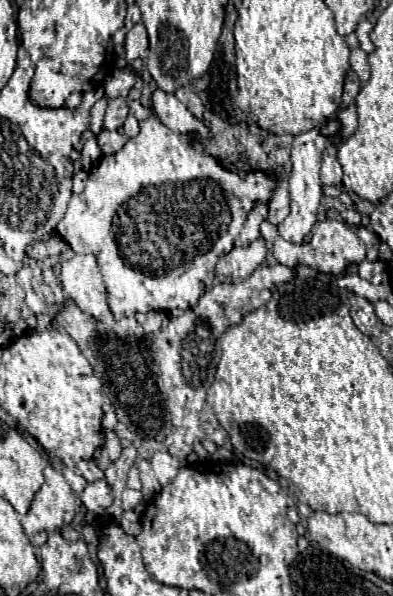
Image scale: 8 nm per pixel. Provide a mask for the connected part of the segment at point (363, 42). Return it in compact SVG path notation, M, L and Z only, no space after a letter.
M362 20L356 28L356 34L358 34L358 40L360 40L360 46L362 50L366 52L372 52L374 50L374 44L370 42L370 32L372 32L372 24L368 20Z

